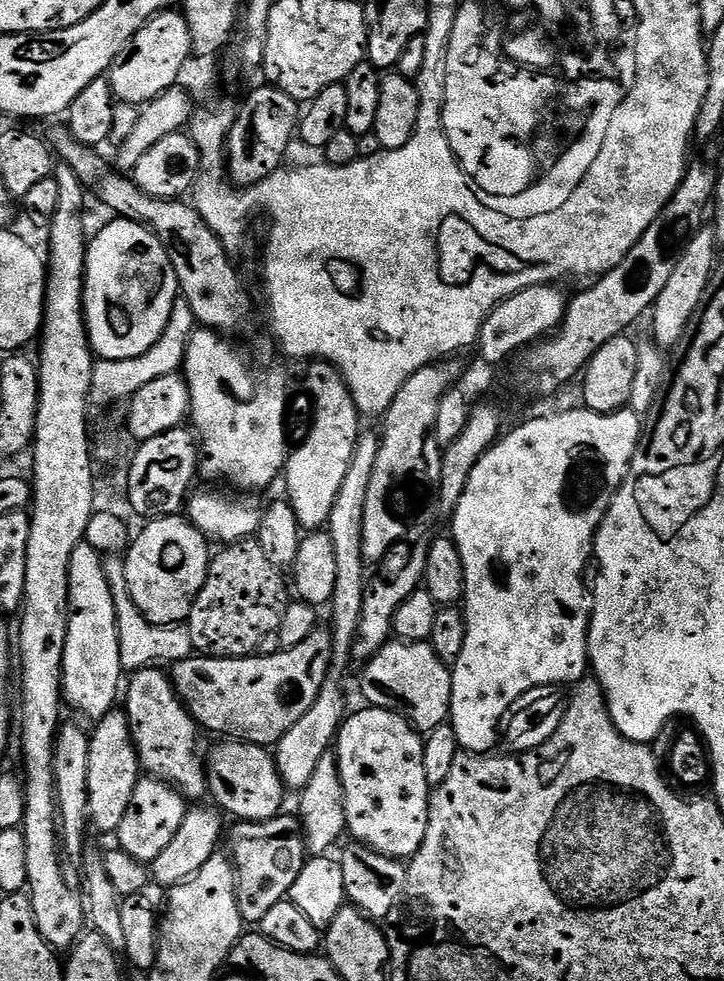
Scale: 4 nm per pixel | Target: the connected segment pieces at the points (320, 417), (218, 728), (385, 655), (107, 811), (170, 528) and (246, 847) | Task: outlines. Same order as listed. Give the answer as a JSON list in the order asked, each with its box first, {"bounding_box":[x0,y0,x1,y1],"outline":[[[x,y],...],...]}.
[{"bounding_box":[282,359,362,530],"outline":[[[313,359],[312,368],[301,374],[300,380],[306,391],[312,395],[316,413],[304,444],[291,449],[288,462],[284,465],[282,484],[288,487],[286,499],[298,514],[301,529],[320,530],[327,525],[330,510],[334,510],[334,498],[338,494],[346,471],[350,470],[350,459],[362,431],[362,417],[356,408],[354,398],[340,377],[340,372],[327,360]]]},{"bounding_box":[170,630,332,746],"outline":[[[315,630],[309,634],[304,642],[298,643],[292,649],[283,649],[269,656],[261,656],[253,654],[251,656],[238,656],[235,658],[217,658],[214,656],[201,656],[193,654],[187,660],[177,660],[171,665],[170,675],[172,684],[176,687],[176,692],[180,696],[180,701],[184,707],[196,721],[201,729],[209,728],[212,732],[225,732],[223,735],[228,738],[243,740],[245,744],[258,744],[261,746],[275,746],[281,740],[286,730],[290,730],[290,726],[294,726],[294,722],[298,722],[298,718],[302,718],[302,714],[306,714],[306,710],[310,710],[310,706],[314,706],[314,702],[318,698],[318,694],[322,690],[322,686],[328,680],[328,671],[332,665],[332,634],[331,631]]]},{"bounding_box":[360,638,452,734],"outline":[[[399,638],[388,643],[363,665],[360,692],[373,708],[385,708],[404,717],[417,732],[427,734],[442,726],[452,710],[452,668],[428,642],[413,644]]]},{"bounding_box":[86,711,141,833],"outline":[[[127,711],[107,712],[101,720],[95,721],[90,732],[90,774],[86,782],[90,794],[88,819],[95,831],[97,828],[100,832],[116,833],[118,826],[122,826],[126,806],[130,806],[134,786],[141,778],[140,756],[136,752],[136,743],[132,740],[132,727]]]},{"bounding_box":[122,515,210,624],"outline":[[[183,515],[157,516],[145,524],[122,560],[130,598],[151,624],[184,624],[208,577],[210,541]]]},{"bounding_box":[226,814,310,926],"outline":[[[281,814],[269,820],[236,822],[233,825],[233,828],[231,825],[226,832],[226,852],[232,861],[232,867],[236,870],[238,906],[245,925],[256,926],[262,918],[266,918],[272,907],[278,906],[278,902],[287,897],[290,886],[294,886],[298,874],[302,874],[302,866],[310,859],[308,844],[304,841],[304,828],[300,825],[299,815],[296,814]]]}]

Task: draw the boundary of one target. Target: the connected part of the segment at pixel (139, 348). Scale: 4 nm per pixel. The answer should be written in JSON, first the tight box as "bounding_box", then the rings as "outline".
{"bounding_box":[84,218,179,360],"outline":[[[112,218],[96,237],[91,237],[84,271],[84,321],[93,353],[101,360],[125,360],[146,354],[162,338],[162,330],[166,330],[166,322],[170,322],[170,314],[178,303],[179,291],[174,266],[159,238],[143,224]]]}

